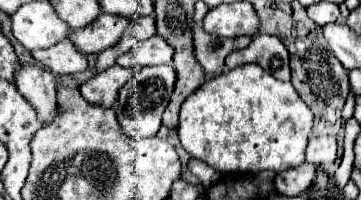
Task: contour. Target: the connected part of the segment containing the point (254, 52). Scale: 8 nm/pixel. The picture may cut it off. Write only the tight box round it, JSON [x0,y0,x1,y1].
[226,35,290,81]

